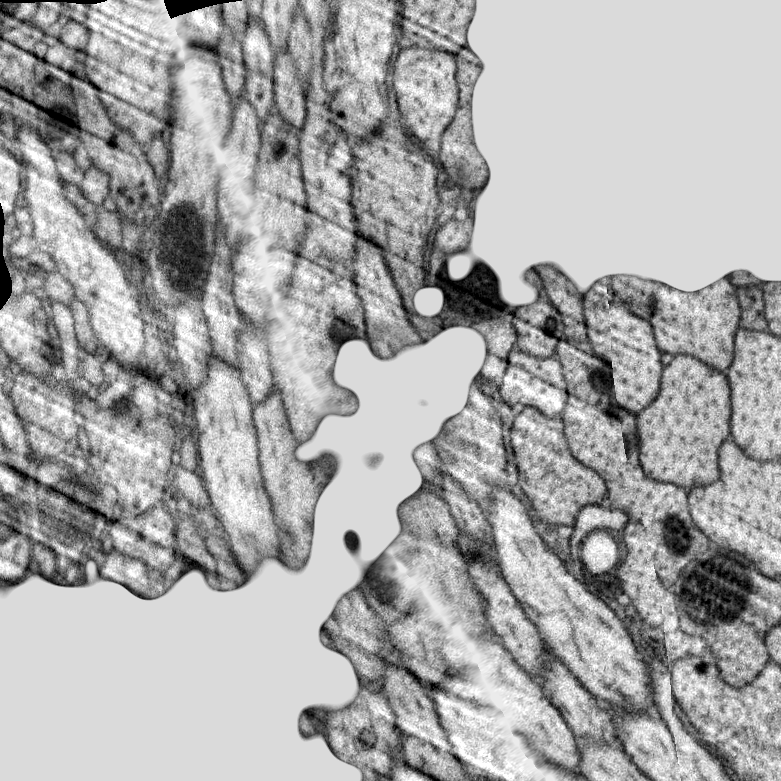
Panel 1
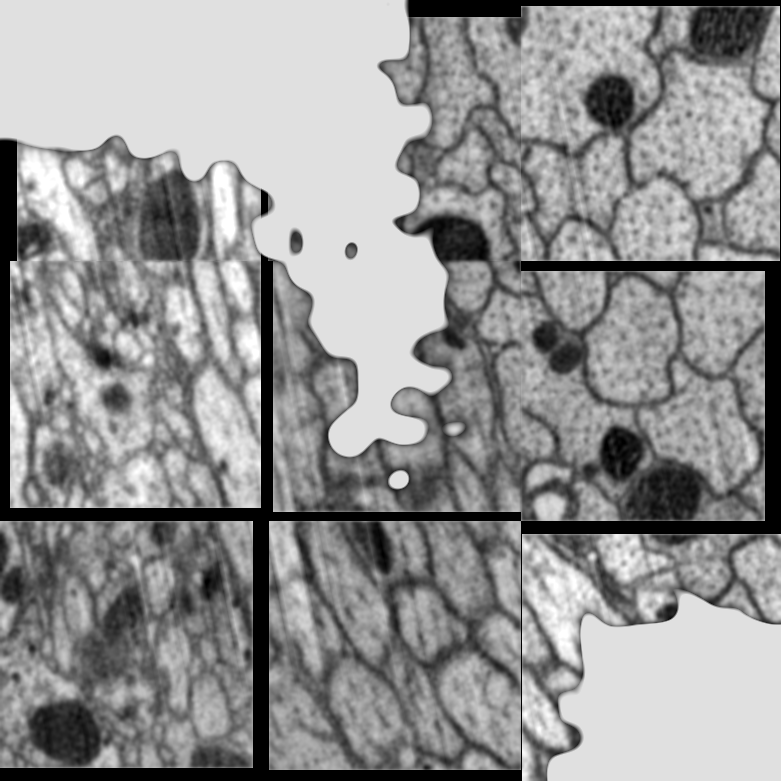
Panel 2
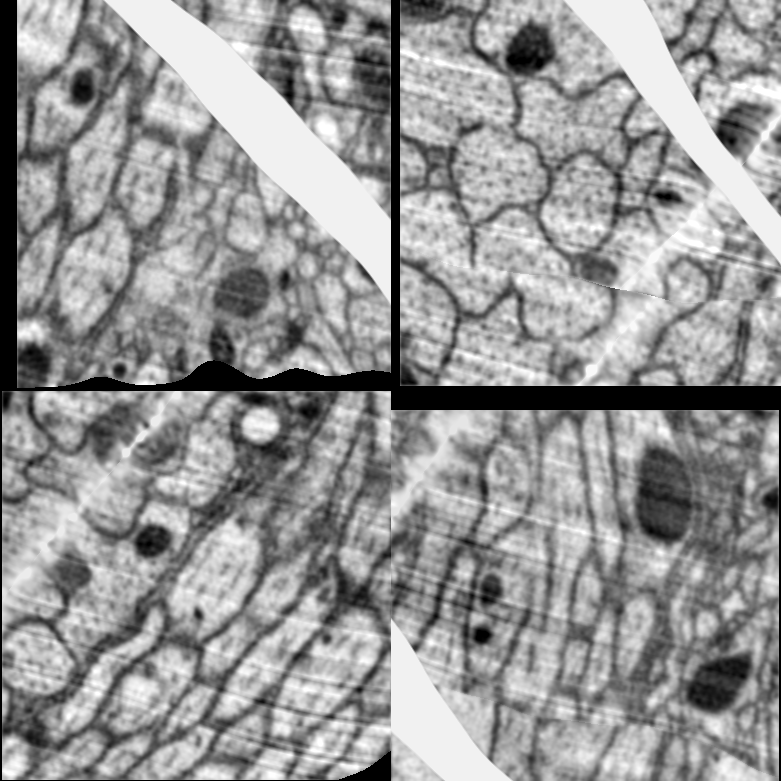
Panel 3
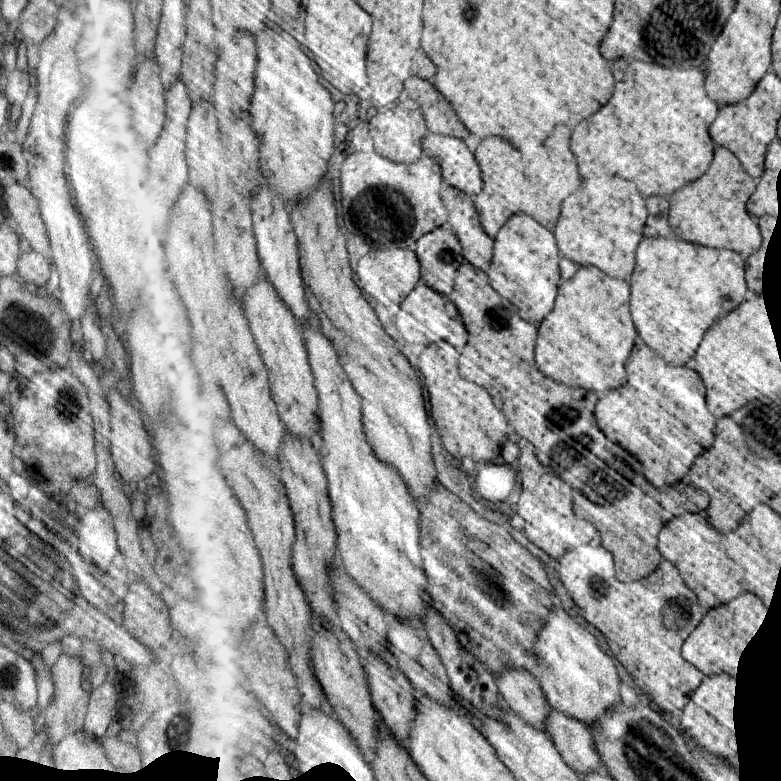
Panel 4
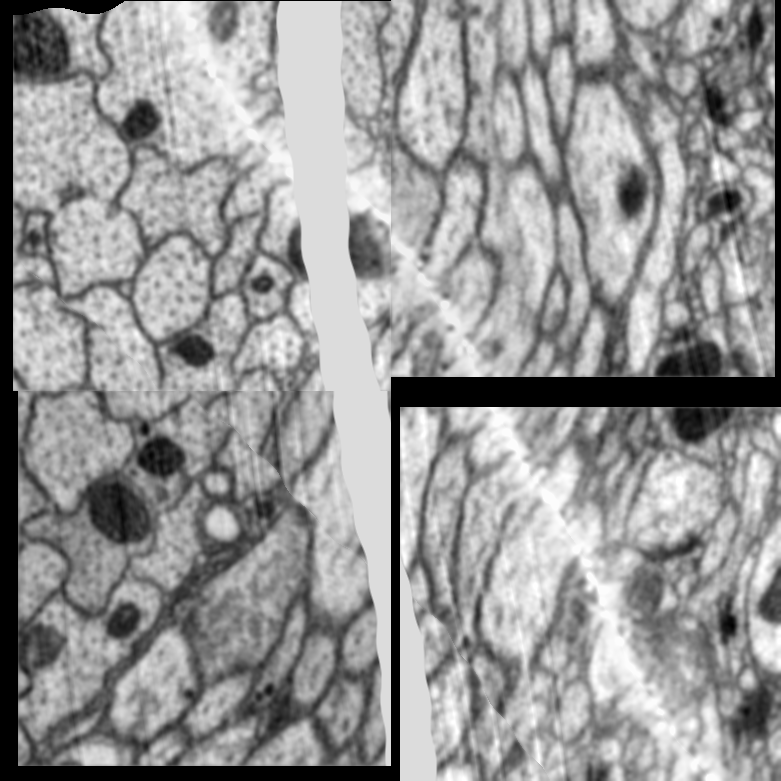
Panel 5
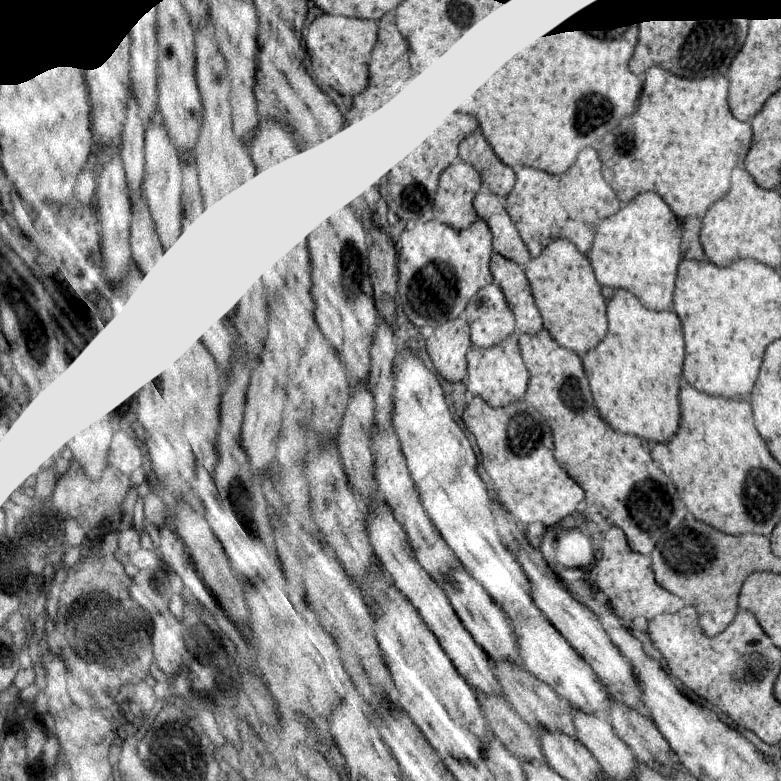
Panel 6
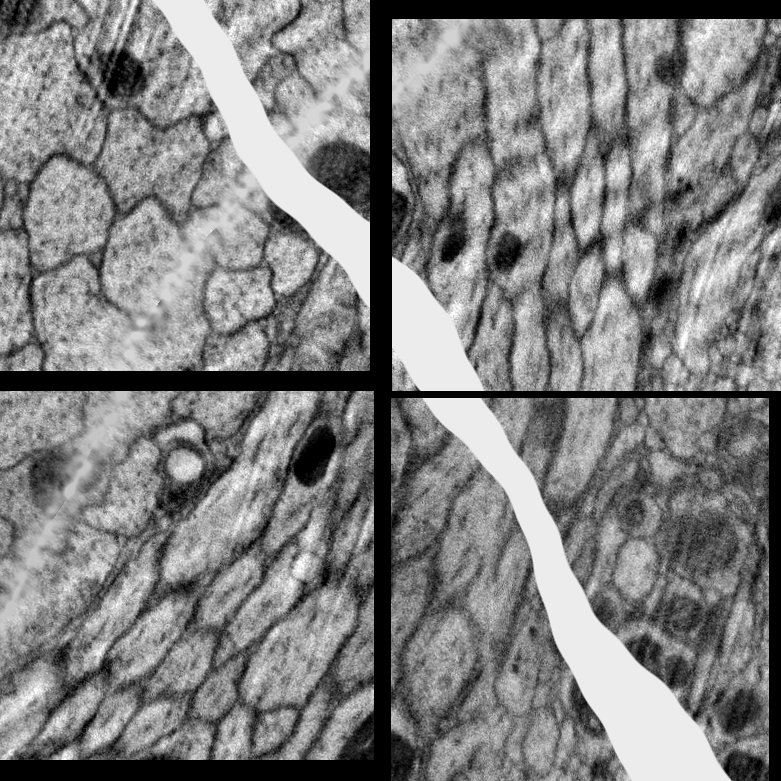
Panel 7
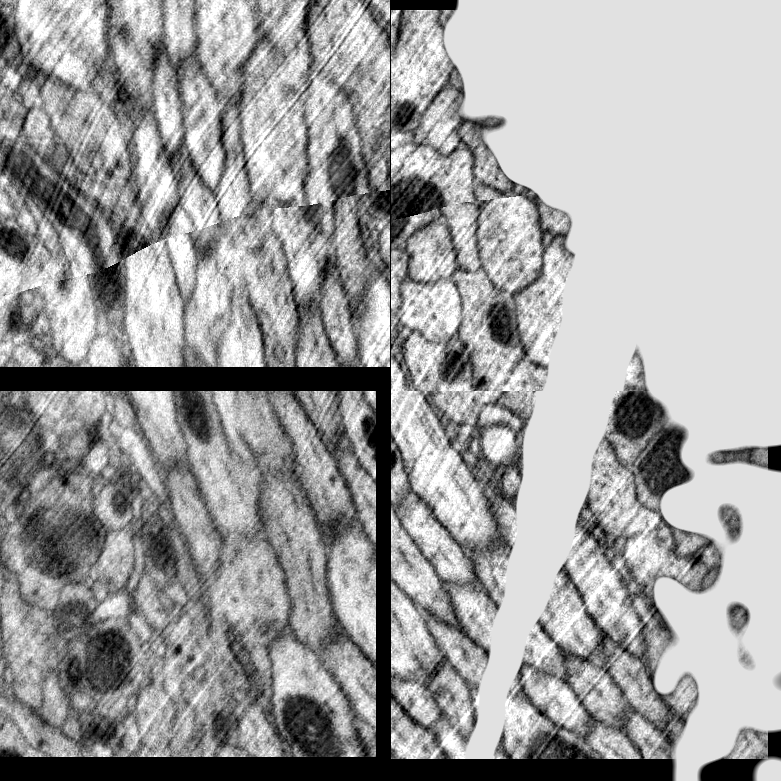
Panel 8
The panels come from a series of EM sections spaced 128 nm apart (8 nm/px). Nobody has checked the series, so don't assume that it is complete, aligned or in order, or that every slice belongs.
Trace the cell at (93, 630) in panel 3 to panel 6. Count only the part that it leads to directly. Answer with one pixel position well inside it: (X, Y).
(736, 668)

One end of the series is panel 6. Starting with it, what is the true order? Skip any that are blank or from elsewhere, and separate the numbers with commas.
6, 8, 7, 1, 2, 3, 5, 4

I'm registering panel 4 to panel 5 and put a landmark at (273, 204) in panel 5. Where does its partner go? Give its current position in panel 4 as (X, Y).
(435, 169)

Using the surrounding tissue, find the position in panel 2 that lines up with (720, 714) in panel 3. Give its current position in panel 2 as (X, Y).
(113, 432)

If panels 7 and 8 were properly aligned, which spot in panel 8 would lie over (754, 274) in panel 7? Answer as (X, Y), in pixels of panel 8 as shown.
(47, 239)

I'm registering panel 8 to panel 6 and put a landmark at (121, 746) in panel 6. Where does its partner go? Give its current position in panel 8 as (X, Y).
(58, 652)

